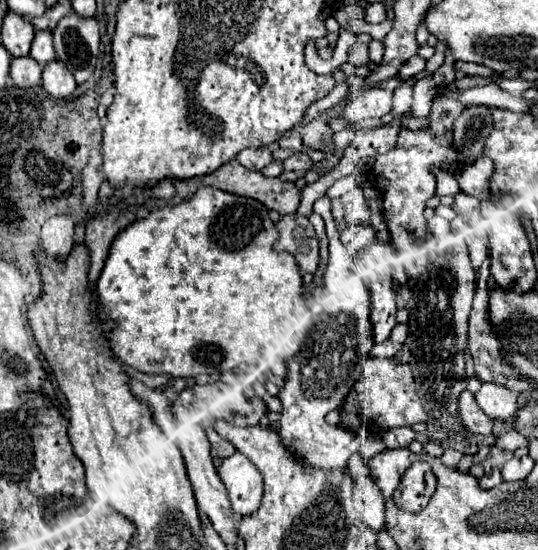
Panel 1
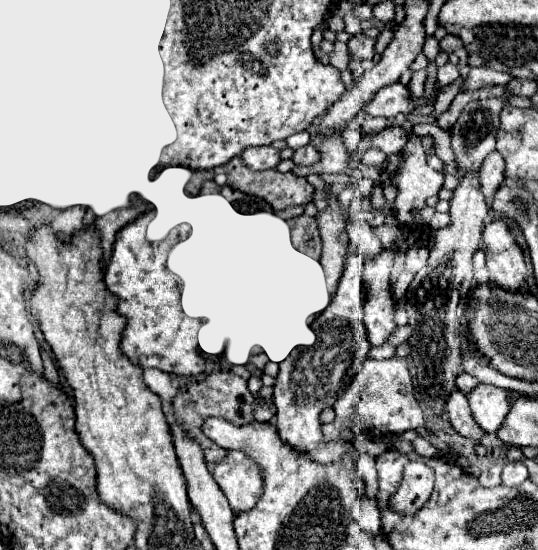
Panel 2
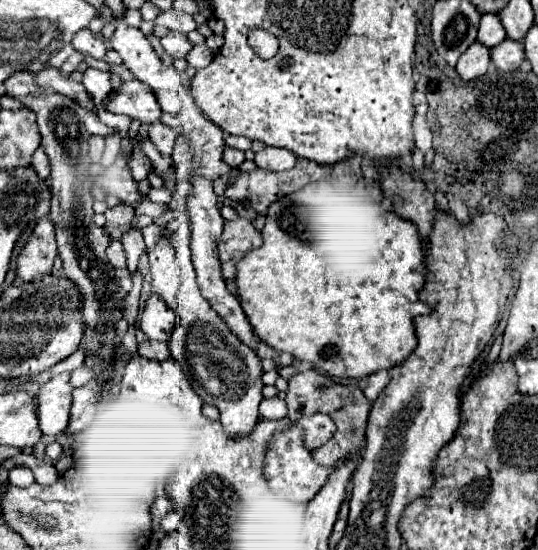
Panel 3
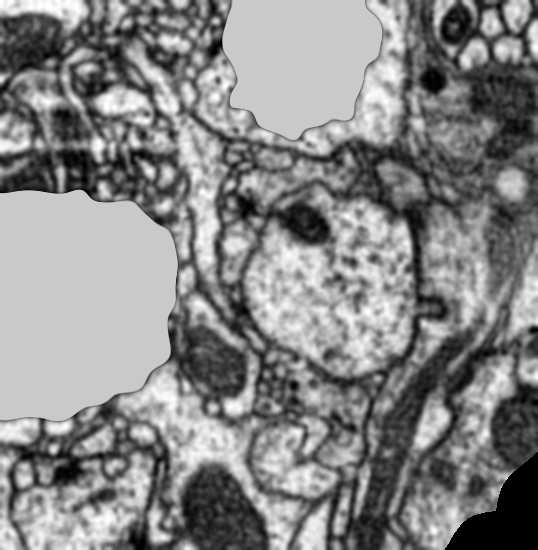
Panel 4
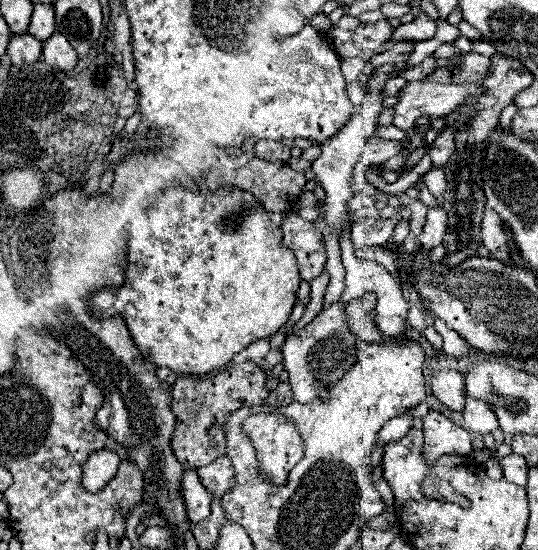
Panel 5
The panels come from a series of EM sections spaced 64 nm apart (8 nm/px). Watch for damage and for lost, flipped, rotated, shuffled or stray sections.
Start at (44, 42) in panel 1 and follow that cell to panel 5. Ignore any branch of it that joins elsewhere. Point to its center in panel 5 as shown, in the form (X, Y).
(42, 26)

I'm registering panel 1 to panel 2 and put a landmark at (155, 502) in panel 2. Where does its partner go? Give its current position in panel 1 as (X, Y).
(161, 498)

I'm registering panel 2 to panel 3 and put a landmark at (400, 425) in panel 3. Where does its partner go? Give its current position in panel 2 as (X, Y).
(137, 425)

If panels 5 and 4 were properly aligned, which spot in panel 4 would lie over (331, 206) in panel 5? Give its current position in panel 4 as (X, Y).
(210, 212)

